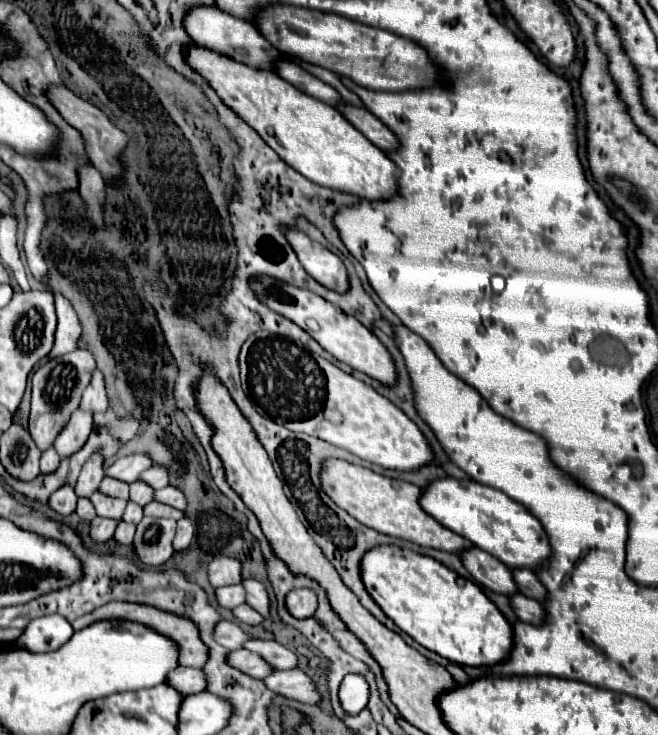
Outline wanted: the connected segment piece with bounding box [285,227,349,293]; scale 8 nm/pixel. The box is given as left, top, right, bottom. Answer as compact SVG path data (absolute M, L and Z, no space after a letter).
M287 227L285 237L289 239L289 245L293 247L293 251L297 253L297 259L301 261L303 269L313 279L317 279L321 285L325 285L337 293L347 291L347 287L349 287L347 285L347 271L335 253L325 249L321 243L311 241L297 227Z

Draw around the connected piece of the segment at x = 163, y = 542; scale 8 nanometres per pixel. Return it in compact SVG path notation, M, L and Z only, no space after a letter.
M143 517L137 525L137 533L133 539L133 551L137 555L137 561L145 567L161 567L173 555L173 535L173 519Z

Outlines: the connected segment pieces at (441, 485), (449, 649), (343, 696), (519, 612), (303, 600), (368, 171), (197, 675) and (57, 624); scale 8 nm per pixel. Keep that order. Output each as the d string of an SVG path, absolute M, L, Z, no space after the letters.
M441 477L431 481L421 493L421 507L425 507L425 511L429 511L429 515L433 515L443 527L457 531L457 535L501 559L507 567L537 569L551 555L549 539L541 523L525 507L509 499L505 493L473 479Z
M381 545L373 547L373 551L367 551L361 557L361 581L365 583L365 589L373 597L373 601L385 611L385 615L407 635L411 635L419 645L423 645L429 651L439 653L441 657L459 663L459 665L495 665L509 657L511 641L513 641L513 629L509 627L509 621L501 615L501 611L485 597L481 587L473 583L471 579L465 579L457 575L455 571L447 569L439 561L427 555L413 553L405 547L397 545Z
M345 675L339 687L339 703L347 715L357 715L367 707L369 685L361 675Z
M513 593L509 597L509 603L511 603L511 609L515 611L515 615L523 621L523 623L541 623L545 619L545 611L543 611L543 605L535 599L529 599L521 593Z
M295 589L287 595L287 611L295 617L295 619L307 619L315 613L317 609L317 599L315 599L315 593L313 591L307 591L307 589Z
M197 43L185 45L183 57L195 73L205 77L209 87L239 119L249 123L249 127L253 127L261 139L289 163L289 167L301 171L301 175L313 179L313 183L355 193L365 199L387 199L389 195L395 195L395 163L355 131L337 109L297 91L273 71L253 71L253 67L237 63L237 59L225 59L225 55L217 55Z
M177 667L177 671L169 673L167 685L177 687L177 691L181 691L181 695L201 693L201 691L205 691L205 675L201 669Z
M45 615L39 619L33 619L21 639L17 641L19 647L29 651L55 651L65 641L69 641L73 635L71 623L67 623L61 615Z

